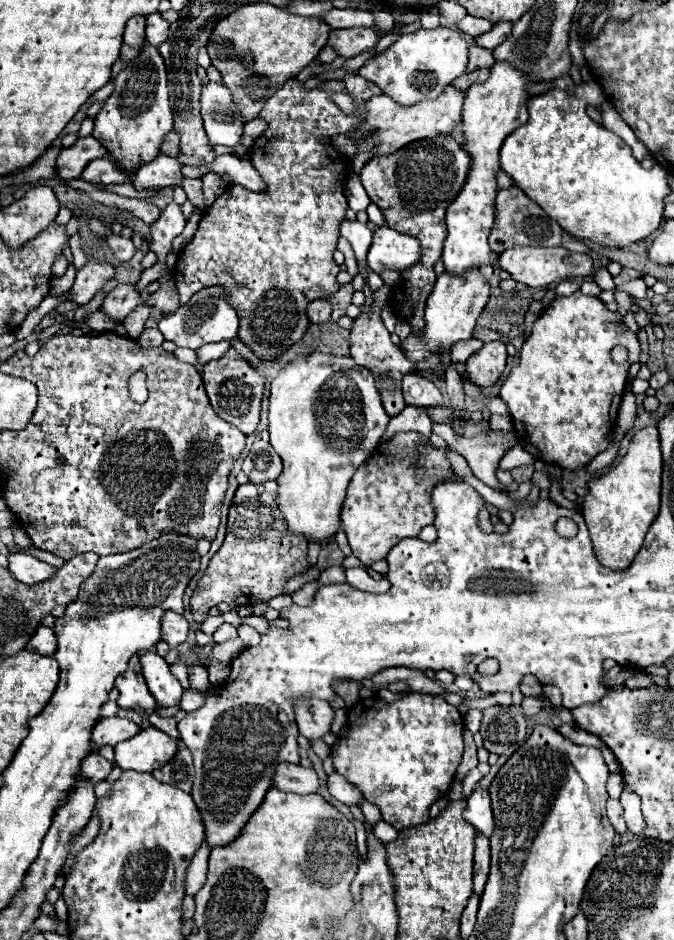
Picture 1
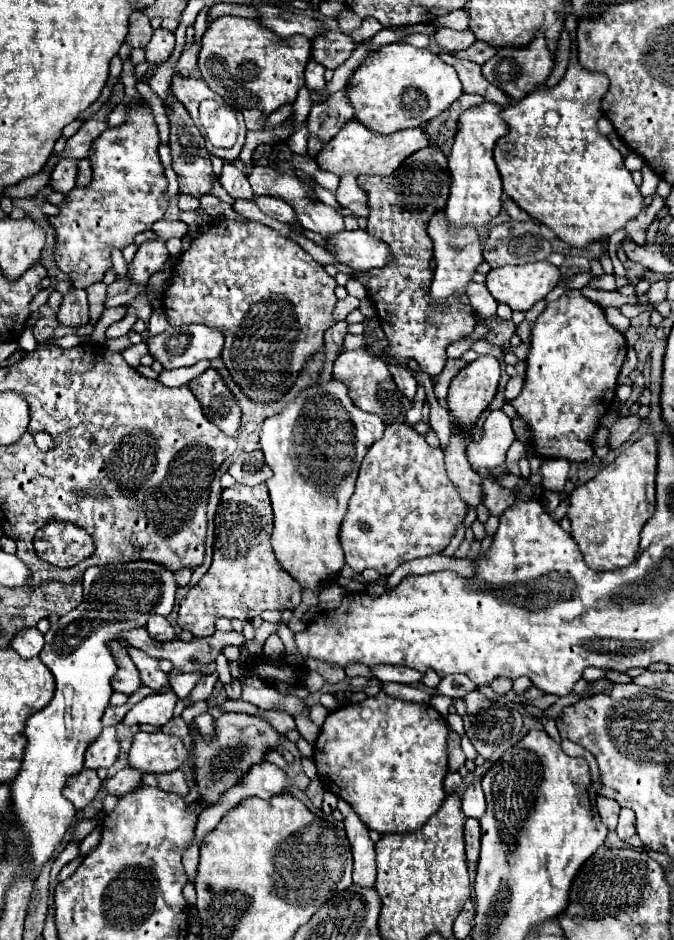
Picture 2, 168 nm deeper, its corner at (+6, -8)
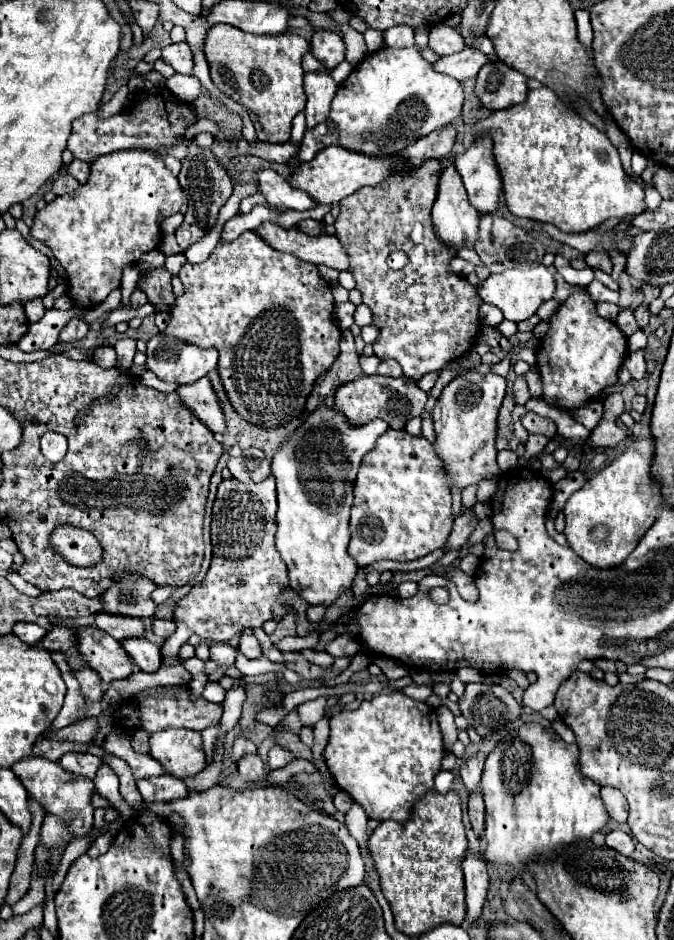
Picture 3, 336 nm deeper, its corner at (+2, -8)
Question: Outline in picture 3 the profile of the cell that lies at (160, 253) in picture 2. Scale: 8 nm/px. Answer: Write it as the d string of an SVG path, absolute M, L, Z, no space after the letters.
M166 268L150 270L146 278L140 279L140 288L148 297L149 302L156 306L156 312L172 312L176 304L176 296L172 294L172 274Z

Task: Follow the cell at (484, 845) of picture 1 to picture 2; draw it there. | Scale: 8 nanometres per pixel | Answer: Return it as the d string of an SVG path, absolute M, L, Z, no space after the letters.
M474 818L466 820L464 836L466 836L466 858L468 858L470 864L478 864L478 854L480 854L480 824Z

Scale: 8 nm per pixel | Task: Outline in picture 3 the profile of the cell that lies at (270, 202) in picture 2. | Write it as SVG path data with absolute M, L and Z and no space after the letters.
M302 220L302 222L298 224L298 228L300 228L302 232L306 232L306 234L310 234L310 236L320 236L320 234L324 234L322 222L316 222L316 220Z

